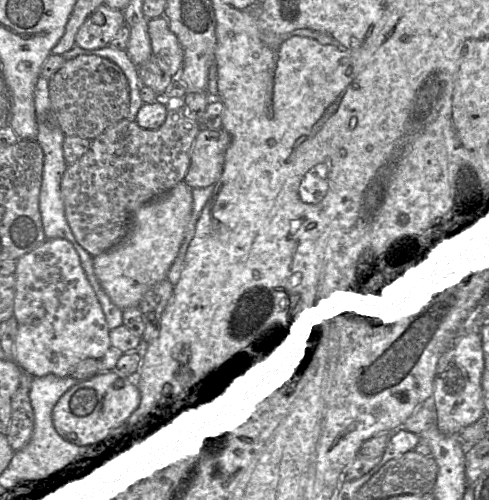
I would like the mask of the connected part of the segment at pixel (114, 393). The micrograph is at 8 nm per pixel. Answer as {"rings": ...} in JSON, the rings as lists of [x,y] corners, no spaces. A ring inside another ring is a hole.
{"rings":[[[114,371],[101,372],[78,382],[60,397],[52,411],[53,425],[66,441],[77,446],[105,442],[117,430],[127,427],[129,418],[141,401],[138,373],[121,378]]]}

